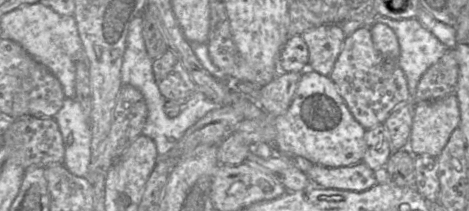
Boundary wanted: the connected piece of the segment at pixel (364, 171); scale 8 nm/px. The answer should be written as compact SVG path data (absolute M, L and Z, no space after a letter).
M363 162L344 167L312 165L306 174L311 184L324 188L362 192L377 184L374 170Z

